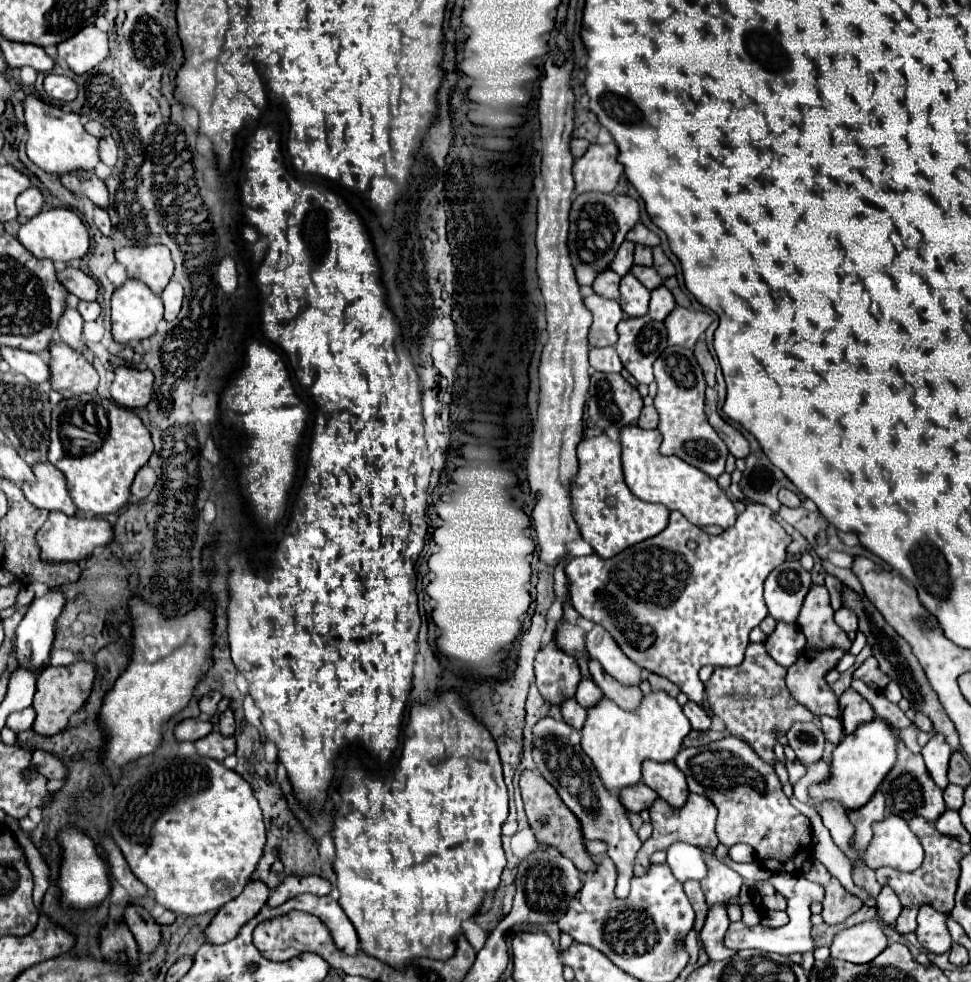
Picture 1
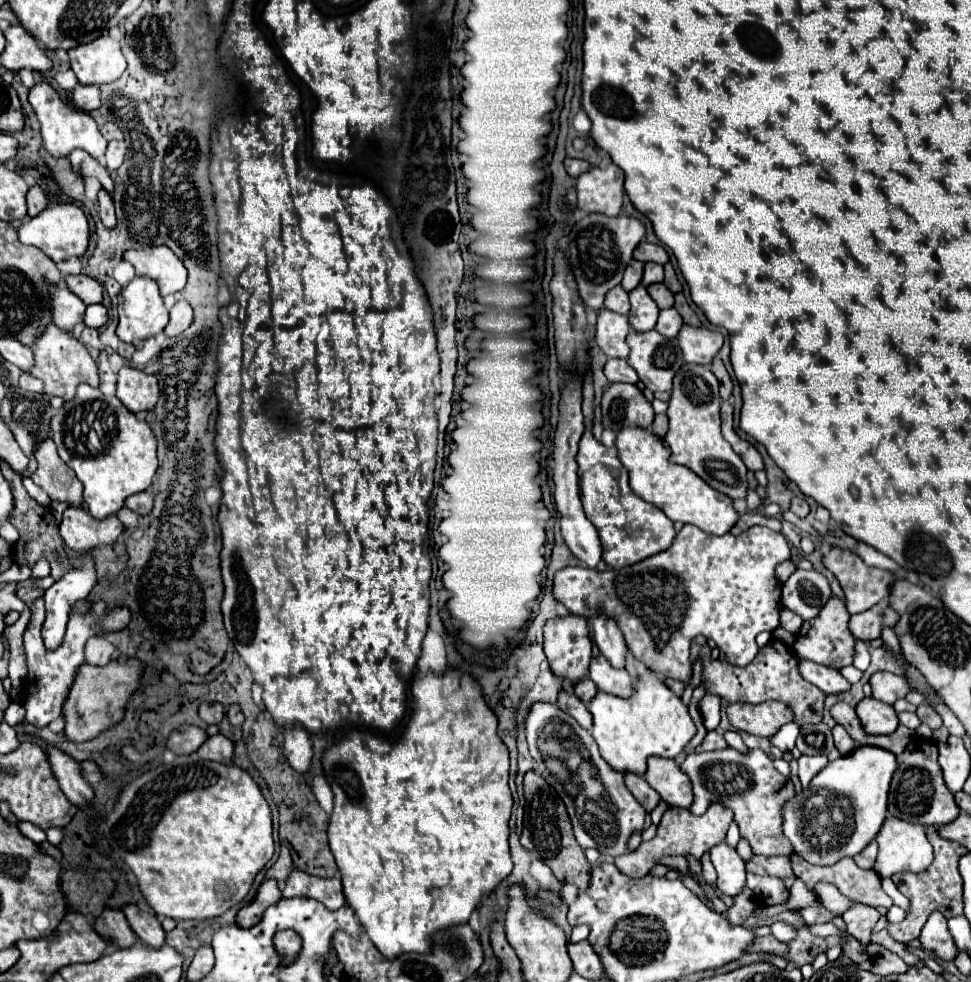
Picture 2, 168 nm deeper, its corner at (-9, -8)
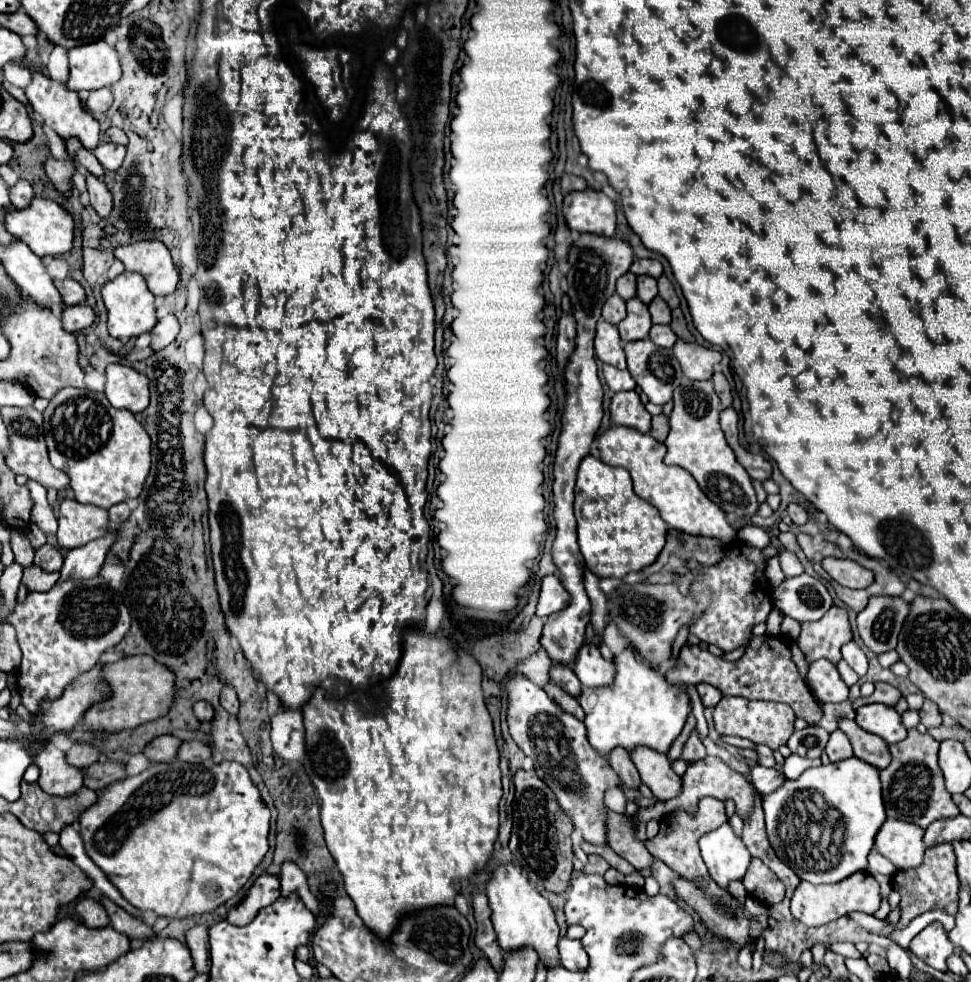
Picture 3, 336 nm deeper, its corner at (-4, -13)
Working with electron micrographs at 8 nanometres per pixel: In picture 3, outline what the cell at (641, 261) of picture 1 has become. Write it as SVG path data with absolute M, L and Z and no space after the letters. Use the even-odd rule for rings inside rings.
M640 275L638 277L638 299L648 305L656 295L658 295L656 279L654 277L648 277L648 275Z

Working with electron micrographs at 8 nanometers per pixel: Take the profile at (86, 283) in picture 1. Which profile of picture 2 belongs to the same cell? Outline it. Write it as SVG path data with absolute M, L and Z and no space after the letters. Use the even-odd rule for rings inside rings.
M85 274L67 276L65 282L67 282L67 288L69 288L75 296L79 296L87 306L89 306L89 304L99 304L99 302L103 300L103 286L101 286L97 280L85 276Z

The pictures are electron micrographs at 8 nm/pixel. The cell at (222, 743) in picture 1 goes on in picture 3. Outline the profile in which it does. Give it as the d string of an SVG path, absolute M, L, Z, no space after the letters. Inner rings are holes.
M182 741L180 749L178 749L178 757L180 761L186 761L186 763L202 763L206 759L210 759L212 755L212 749L202 743L202 741Z

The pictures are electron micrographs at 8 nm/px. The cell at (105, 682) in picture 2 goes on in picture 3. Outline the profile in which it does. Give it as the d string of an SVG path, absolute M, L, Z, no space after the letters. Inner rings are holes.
M150 655L124 657L116 663L108 663L102 667L102 675L112 689L112 697L108 701L94 705L86 713L84 725L90 731L118 733L124 729L134 729L142 723L164 717L174 703L174 675L172 675L172 671L168 671L168 667L164 667Z

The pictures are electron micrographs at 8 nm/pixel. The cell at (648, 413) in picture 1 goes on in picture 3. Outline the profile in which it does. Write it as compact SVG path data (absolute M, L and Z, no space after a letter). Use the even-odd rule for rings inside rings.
M664 415L652 417L652 429L650 429L650 435L652 435L654 439L658 439L660 443L664 443L666 437L668 437L668 431L670 431L668 417L664 417Z

